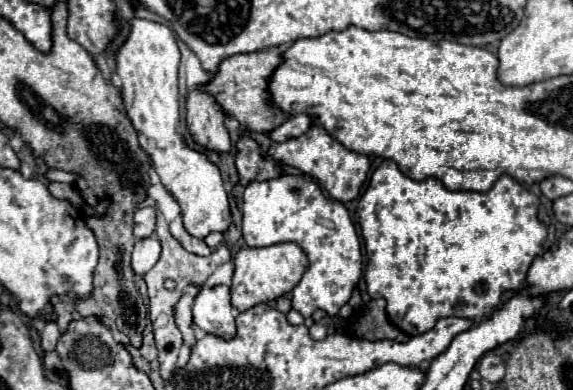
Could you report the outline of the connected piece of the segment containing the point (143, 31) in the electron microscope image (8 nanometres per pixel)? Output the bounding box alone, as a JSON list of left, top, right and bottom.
[117,19,231,239]

